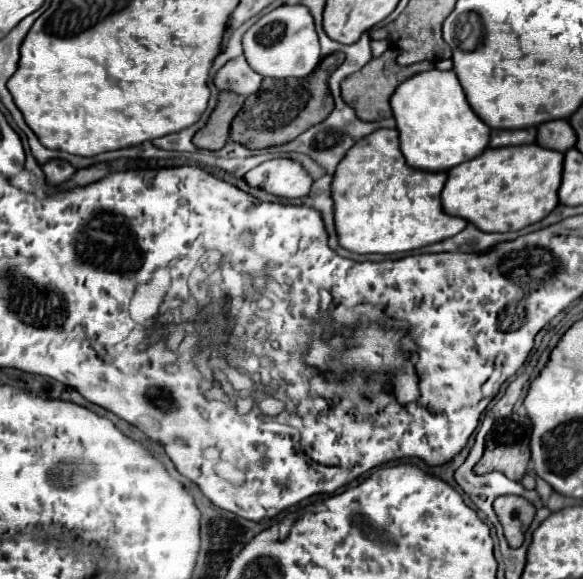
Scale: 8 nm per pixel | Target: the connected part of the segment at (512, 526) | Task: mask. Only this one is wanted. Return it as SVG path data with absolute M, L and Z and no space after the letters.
M499 496L493 502L499 522L503 524L505 538L511 548L519 548L525 540L525 532L535 518L535 506L521 496Z

